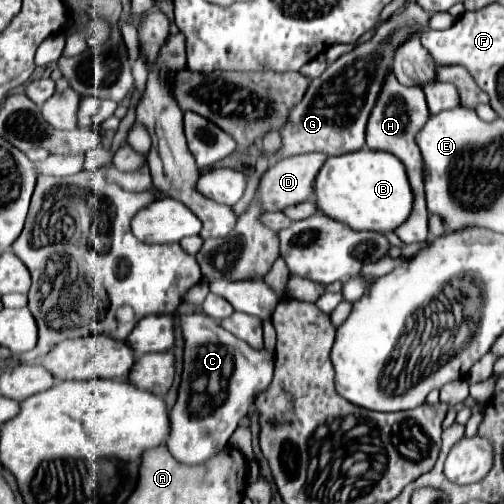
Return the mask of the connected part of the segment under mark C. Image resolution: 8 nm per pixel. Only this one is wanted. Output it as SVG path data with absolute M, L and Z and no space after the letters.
M184 314L180 316L180 326L186 340L184 372L178 402L170 410L172 434L166 446L178 462L198 466L228 444L228 438L248 414L256 396L268 388L272 382L274 354L270 350L250 348L206 314Z

